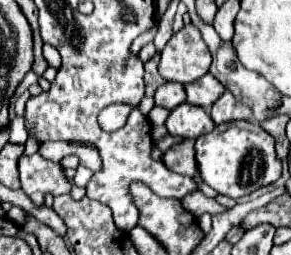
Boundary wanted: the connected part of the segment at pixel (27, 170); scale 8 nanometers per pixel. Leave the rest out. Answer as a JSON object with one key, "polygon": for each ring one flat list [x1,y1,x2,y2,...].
{"polygon":[[40,153,34,155,22,155,18,161,22,191,32,199,36,207,44,205,46,193,50,195,62,195,70,193,70,183,66,181,62,167,54,161,44,159]]}

